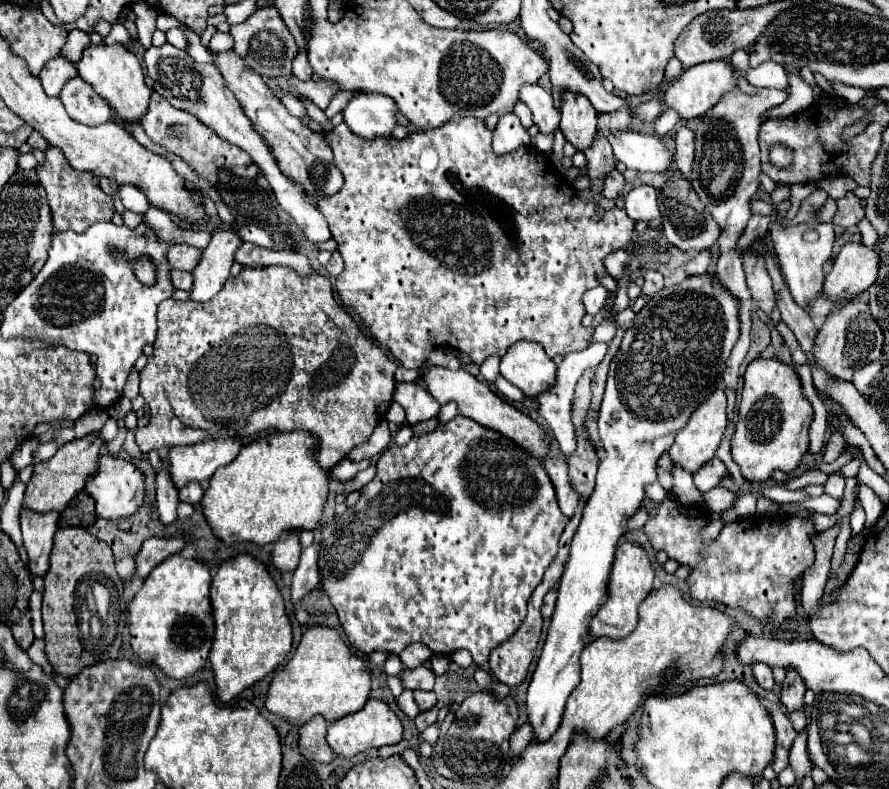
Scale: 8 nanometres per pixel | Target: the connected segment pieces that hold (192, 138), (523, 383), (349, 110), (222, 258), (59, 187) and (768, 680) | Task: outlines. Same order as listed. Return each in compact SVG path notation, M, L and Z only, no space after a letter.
M155 90L149 100L149 108L147 108L145 116L141 118L141 126L153 142L165 146L167 150L171 150L177 156L181 156L183 160L187 160L189 166L199 172L199 176L207 178L215 186L217 186L217 178L215 178L217 168L221 168L221 166L227 166L235 176L243 176L243 178L255 178L259 174L259 170L253 164L253 160L249 158L249 154L245 154L241 148L225 142L217 134L213 134L205 124L201 124L189 112L169 106L169 102L165 98L161 98Z
M515 342L501 358L501 376L525 396L537 396L555 386L557 364L537 342Z
M359 92L343 110L345 124L361 138L389 138L397 126L397 104L393 98Z
M233 228L213 230L209 246L203 250L199 266L193 270L193 290L191 300L207 302L211 300L225 280L231 276L231 266L235 264L235 252L241 248L243 240Z
M57 148L47 150L47 160L37 166L37 176L39 176L39 180L41 180L41 184L45 186L45 192L47 192L55 232L67 230L67 228L71 228L75 232L85 232L93 222L111 220L113 202L111 202L111 196L107 196L101 190L99 178L93 176L93 174L73 170L65 162L65 156L61 154L61 150L57 150Z
M763 662L753 664L753 676L755 676L755 680L757 680L763 688L767 688L767 690L773 690L773 688L775 688L773 672L771 672L771 668L769 668L769 666L765 666Z

